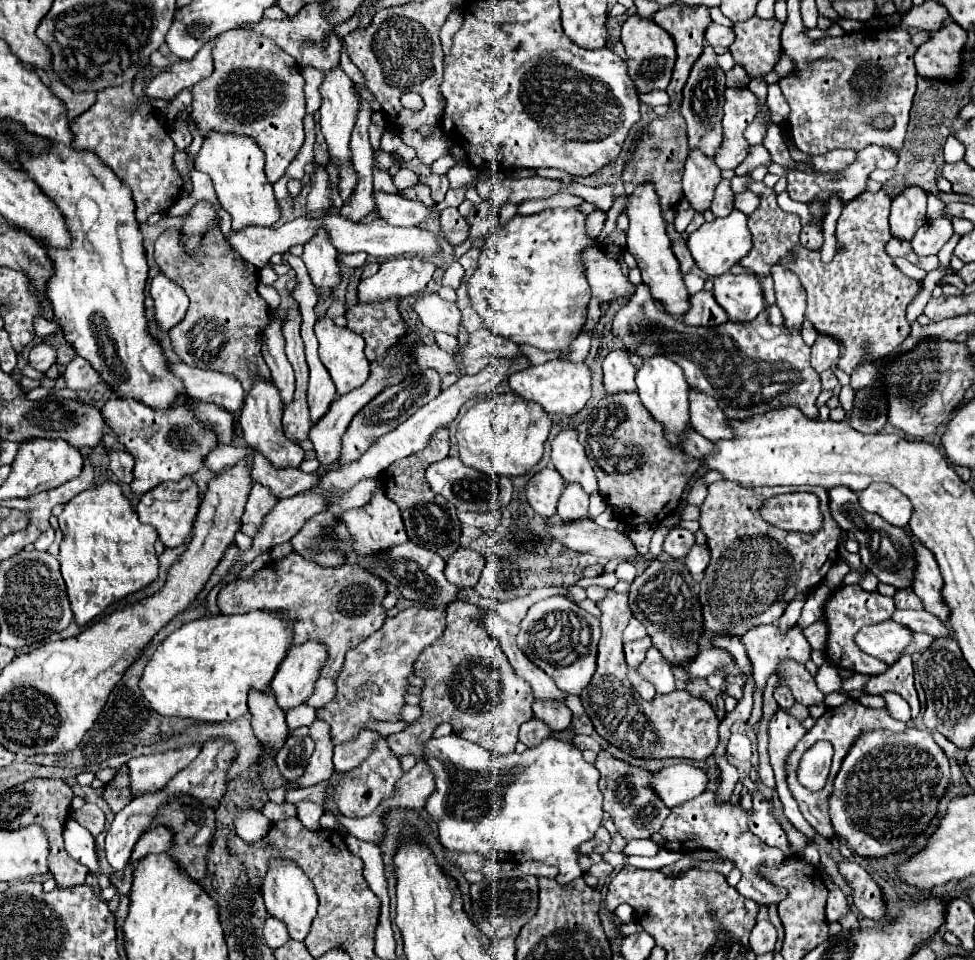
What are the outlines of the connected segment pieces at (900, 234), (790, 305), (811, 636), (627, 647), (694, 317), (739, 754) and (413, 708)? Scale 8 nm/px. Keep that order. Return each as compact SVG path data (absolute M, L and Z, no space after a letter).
M906 188L892 200L890 234L896 240L910 240L926 222L926 194L920 188Z
M772 266L770 270L774 280L774 292L776 292L776 306L782 310L786 328L798 330L804 322L806 312L806 292L802 290L802 284L794 272L790 272L784 266Z
M820 618L812 626L804 628L804 636L808 638L808 642L814 650L824 650L826 648L826 634L828 634L828 630L826 630L826 620L824 618Z
M642 638L638 642L630 642L630 644L624 644L624 654L626 654L626 664L630 668L638 668L642 662L644 662L644 654L646 650L652 646L650 638Z
M700 290L690 298L692 308L688 310L688 314L684 316L688 326L696 326L696 324L724 324L726 312L722 310L722 306L718 306L718 302L714 300L712 292Z
M732 734L728 742L728 754L736 760L750 760L752 756L752 742L746 734Z
M405 704L401 710L400 717L402 721L412 723L421 715L421 708L419 705Z

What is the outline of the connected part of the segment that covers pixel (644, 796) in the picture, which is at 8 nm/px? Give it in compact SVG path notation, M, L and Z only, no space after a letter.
M606 750L598 754L596 768L600 772L600 792L604 796L604 812L608 812L614 818L616 830L626 840L650 840L652 834L656 834L662 828L666 816L670 814L670 808L666 808L664 802L646 786L646 782L650 780L650 772L644 772L622 760L616 760Z

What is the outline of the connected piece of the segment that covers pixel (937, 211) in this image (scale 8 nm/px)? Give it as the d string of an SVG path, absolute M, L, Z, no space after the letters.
M932 193L927 194L927 218L936 219L945 217L944 203Z

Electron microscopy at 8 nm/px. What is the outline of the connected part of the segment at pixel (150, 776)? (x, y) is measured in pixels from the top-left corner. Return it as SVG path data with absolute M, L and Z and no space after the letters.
M188 744L178 750L136 756L128 762L134 794L156 792L164 788L180 770L184 770L202 750L202 744Z

